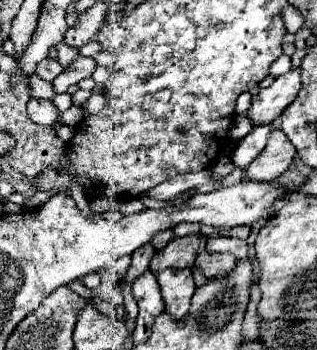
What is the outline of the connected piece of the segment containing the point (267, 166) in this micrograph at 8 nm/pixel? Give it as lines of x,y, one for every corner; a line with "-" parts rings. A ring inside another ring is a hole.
273,129
269,133
267,147
247,167
247,175
253,181
267,181
267,183
275,181
289,169
293,157
295,157
295,147
287,139
287,135
281,129

